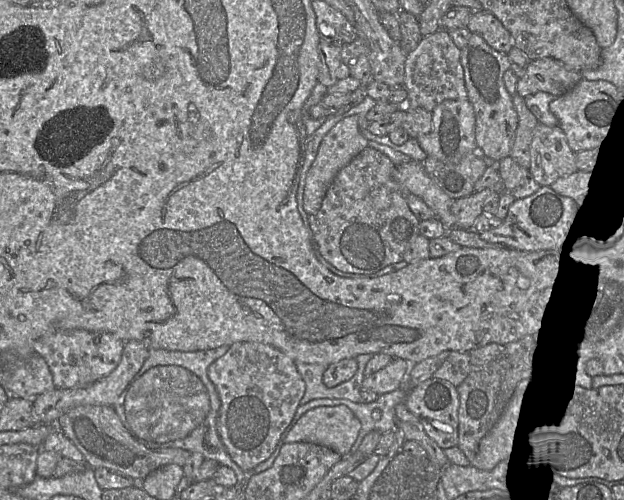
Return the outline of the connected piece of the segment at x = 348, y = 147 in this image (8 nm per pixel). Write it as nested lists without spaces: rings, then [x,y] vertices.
[[[357,115],[343,118],[323,137],[305,181],[303,207],[308,215],[312,215],[320,209],[323,198],[338,172],[365,148],[369,147],[370,140],[367,140],[360,132],[358,119]]]

